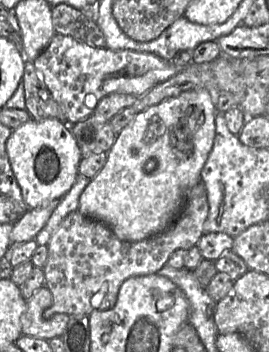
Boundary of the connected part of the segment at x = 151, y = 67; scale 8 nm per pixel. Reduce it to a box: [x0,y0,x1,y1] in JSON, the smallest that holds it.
[33,34,181,124]

